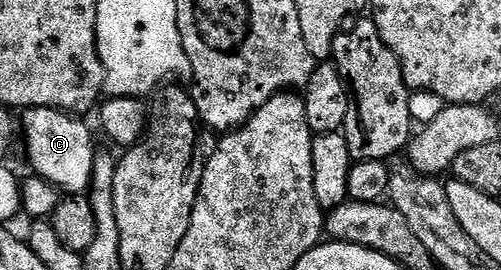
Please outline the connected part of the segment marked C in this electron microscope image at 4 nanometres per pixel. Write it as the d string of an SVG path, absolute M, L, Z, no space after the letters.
M35 108L24 111L19 126L23 134L25 130L25 154L33 165L32 173L36 177L46 178L66 195L88 191L98 151L93 150L93 134L85 120L63 110Z

